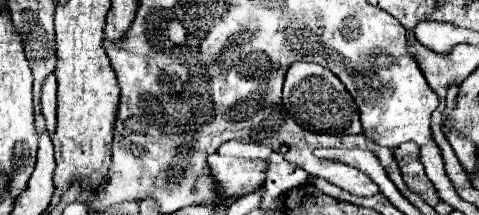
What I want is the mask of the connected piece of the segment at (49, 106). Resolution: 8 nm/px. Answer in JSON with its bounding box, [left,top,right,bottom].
[39,74,57,134]

